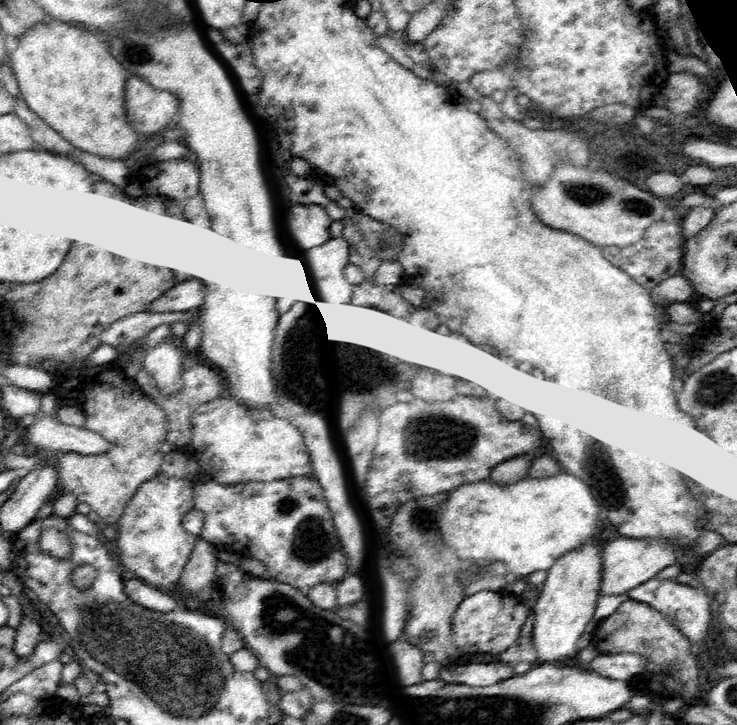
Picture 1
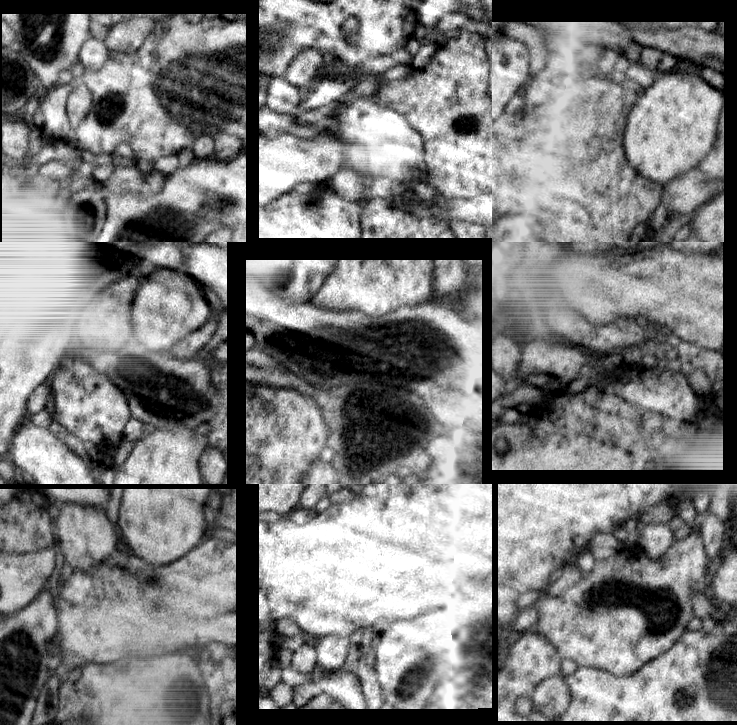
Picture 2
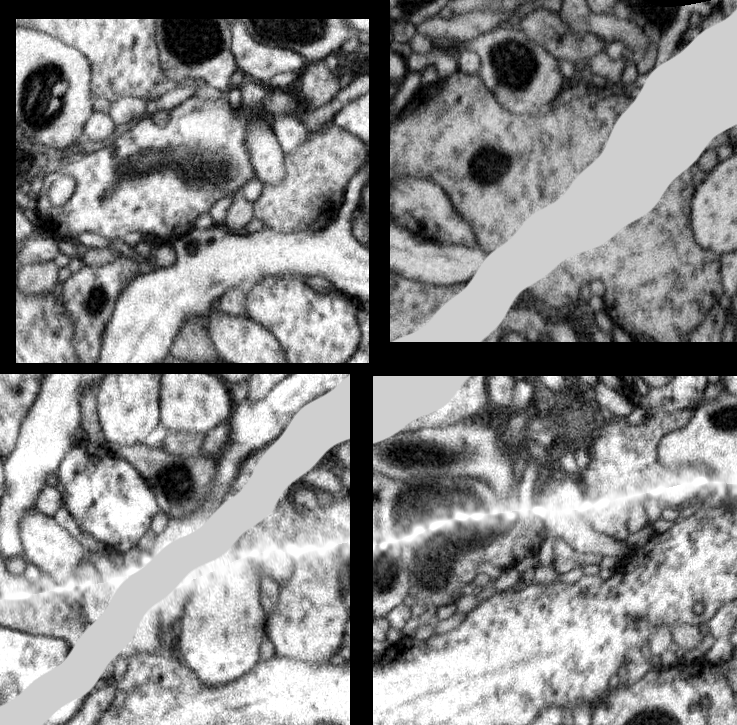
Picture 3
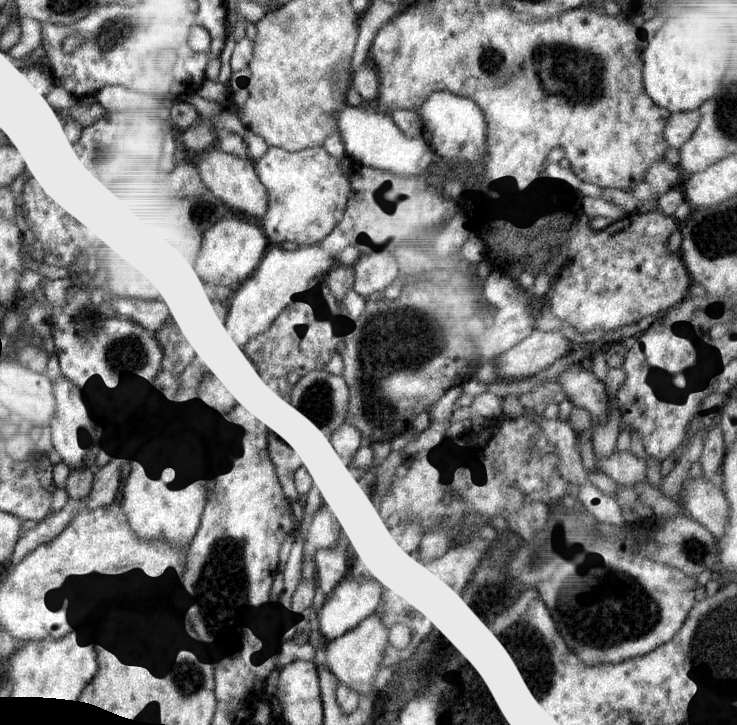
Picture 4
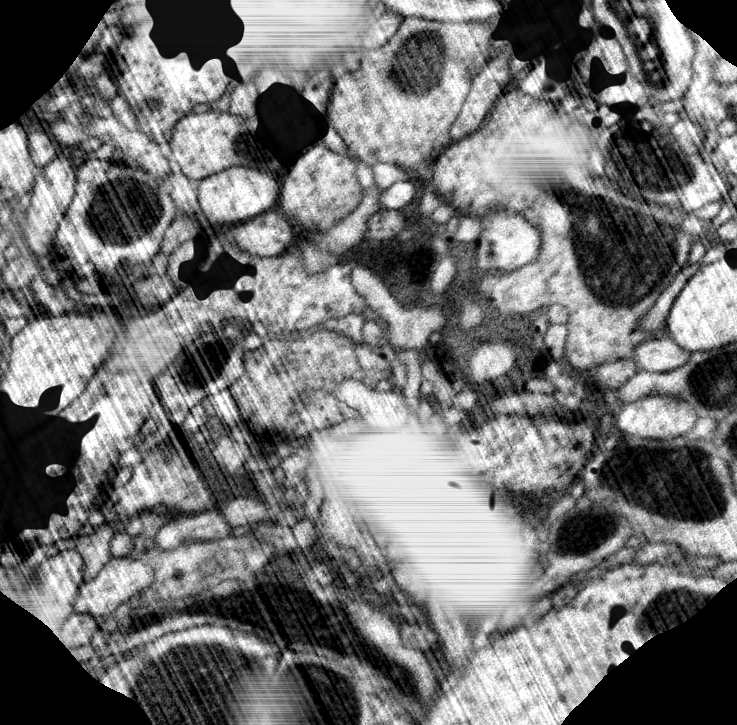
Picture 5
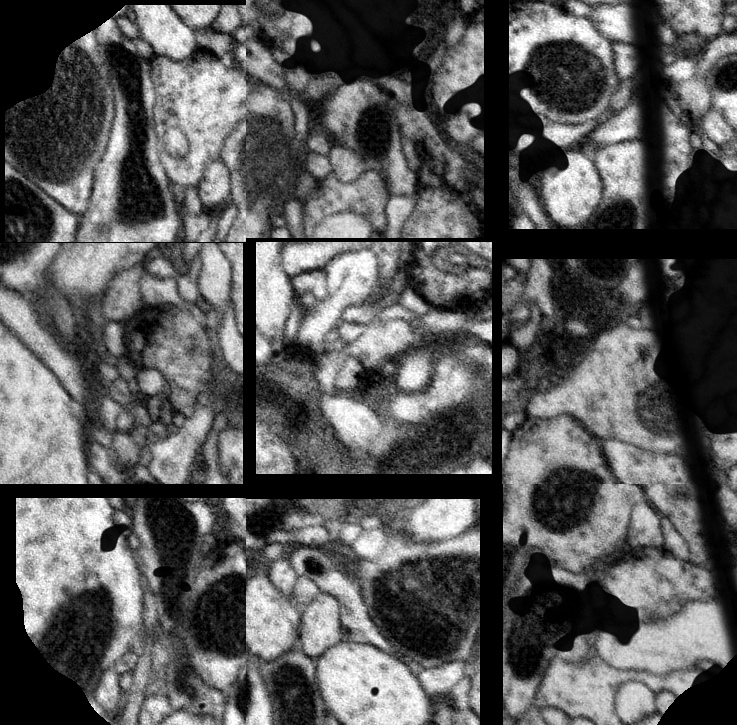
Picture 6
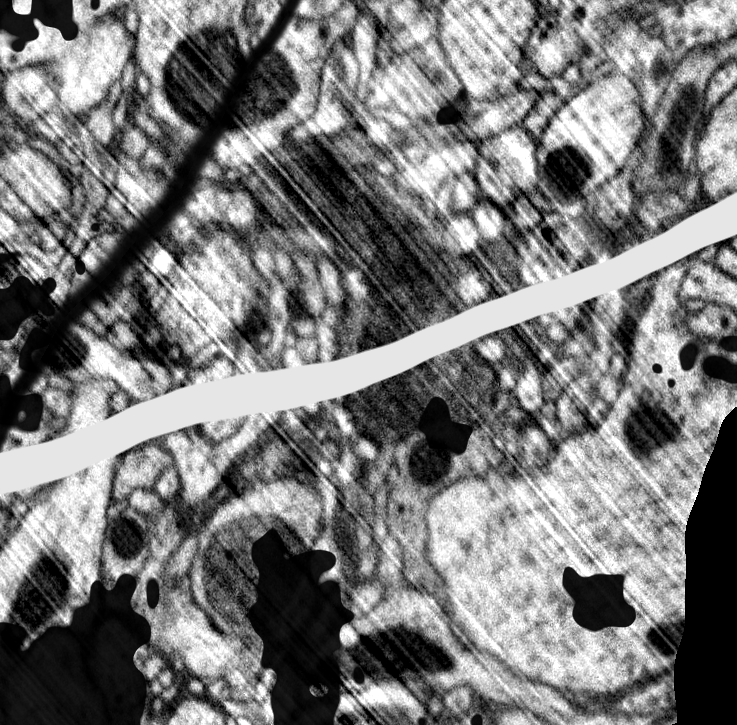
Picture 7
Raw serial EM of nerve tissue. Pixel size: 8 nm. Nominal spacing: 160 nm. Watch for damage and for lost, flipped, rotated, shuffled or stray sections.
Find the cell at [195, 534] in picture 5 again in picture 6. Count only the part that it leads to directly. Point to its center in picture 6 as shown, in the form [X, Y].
[213, 189]

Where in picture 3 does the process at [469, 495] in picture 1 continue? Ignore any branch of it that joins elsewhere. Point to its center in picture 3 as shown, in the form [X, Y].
[221, 639]

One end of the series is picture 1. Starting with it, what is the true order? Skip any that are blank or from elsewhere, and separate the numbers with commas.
1, 2, 3, 4, 5, 6, 7

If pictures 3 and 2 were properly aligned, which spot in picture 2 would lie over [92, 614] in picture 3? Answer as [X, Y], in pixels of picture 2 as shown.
[53, 532]

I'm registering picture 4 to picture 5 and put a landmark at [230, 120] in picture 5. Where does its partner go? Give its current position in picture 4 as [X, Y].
[177, 198]

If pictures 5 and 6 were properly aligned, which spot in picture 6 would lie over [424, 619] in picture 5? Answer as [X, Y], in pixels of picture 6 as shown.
[81, 355]

